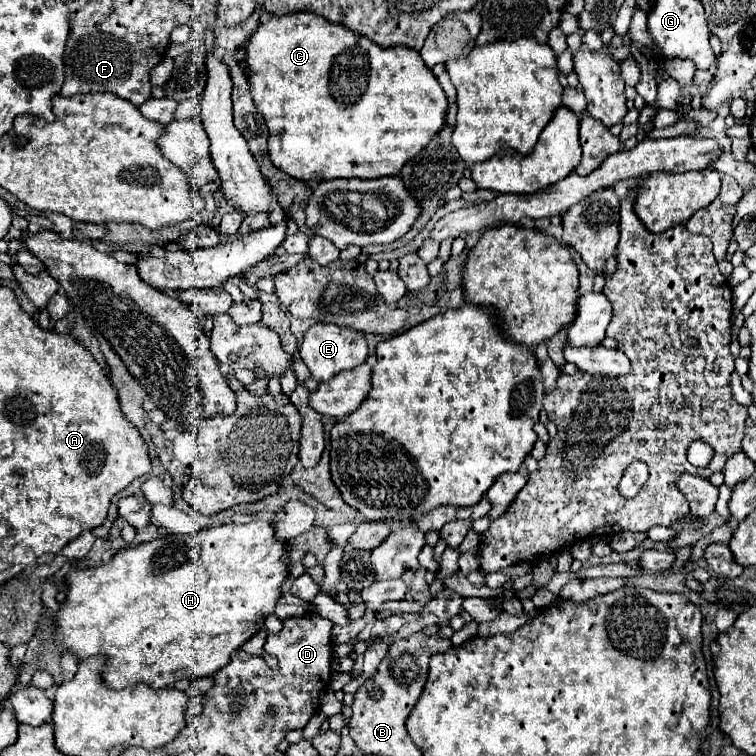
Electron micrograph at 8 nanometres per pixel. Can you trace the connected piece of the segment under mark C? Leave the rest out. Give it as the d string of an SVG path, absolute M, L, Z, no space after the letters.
M300 11L300 13L290 13L284 17L272 17L270 21L260 23L258 29L252 33L246 49L248 49L246 51L246 67L248 67L248 77L250 77L250 93L256 103L256 109L262 113L262 117L266 119L266 125L270 129L270 151L268 151L270 159L278 169L282 169L284 173L288 173L294 179L326 181L326 179L350 179L350 177L378 179L378 177L386 177L386 175L398 175L400 169L404 167L404 163L410 161L412 157L416 157L444 125L446 111L448 111L446 93L440 87L434 73L420 59L420 53L412 47L396 45L396 47L384 49L384 47L378 47L376 43L372 43L368 37L350 31L346 25L332 23L326 17L316 15L316 13Z

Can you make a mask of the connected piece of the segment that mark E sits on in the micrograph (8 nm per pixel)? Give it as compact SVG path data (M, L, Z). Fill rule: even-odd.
M316 323L304 335L304 341L300 345L300 357L302 357L304 365L310 369L310 375L318 383L322 383L322 381L332 379L336 373L340 373L344 369L354 369L360 363L364 363L368 357L368 345L360 331L354 331L348 327L338 327L332 323Z

